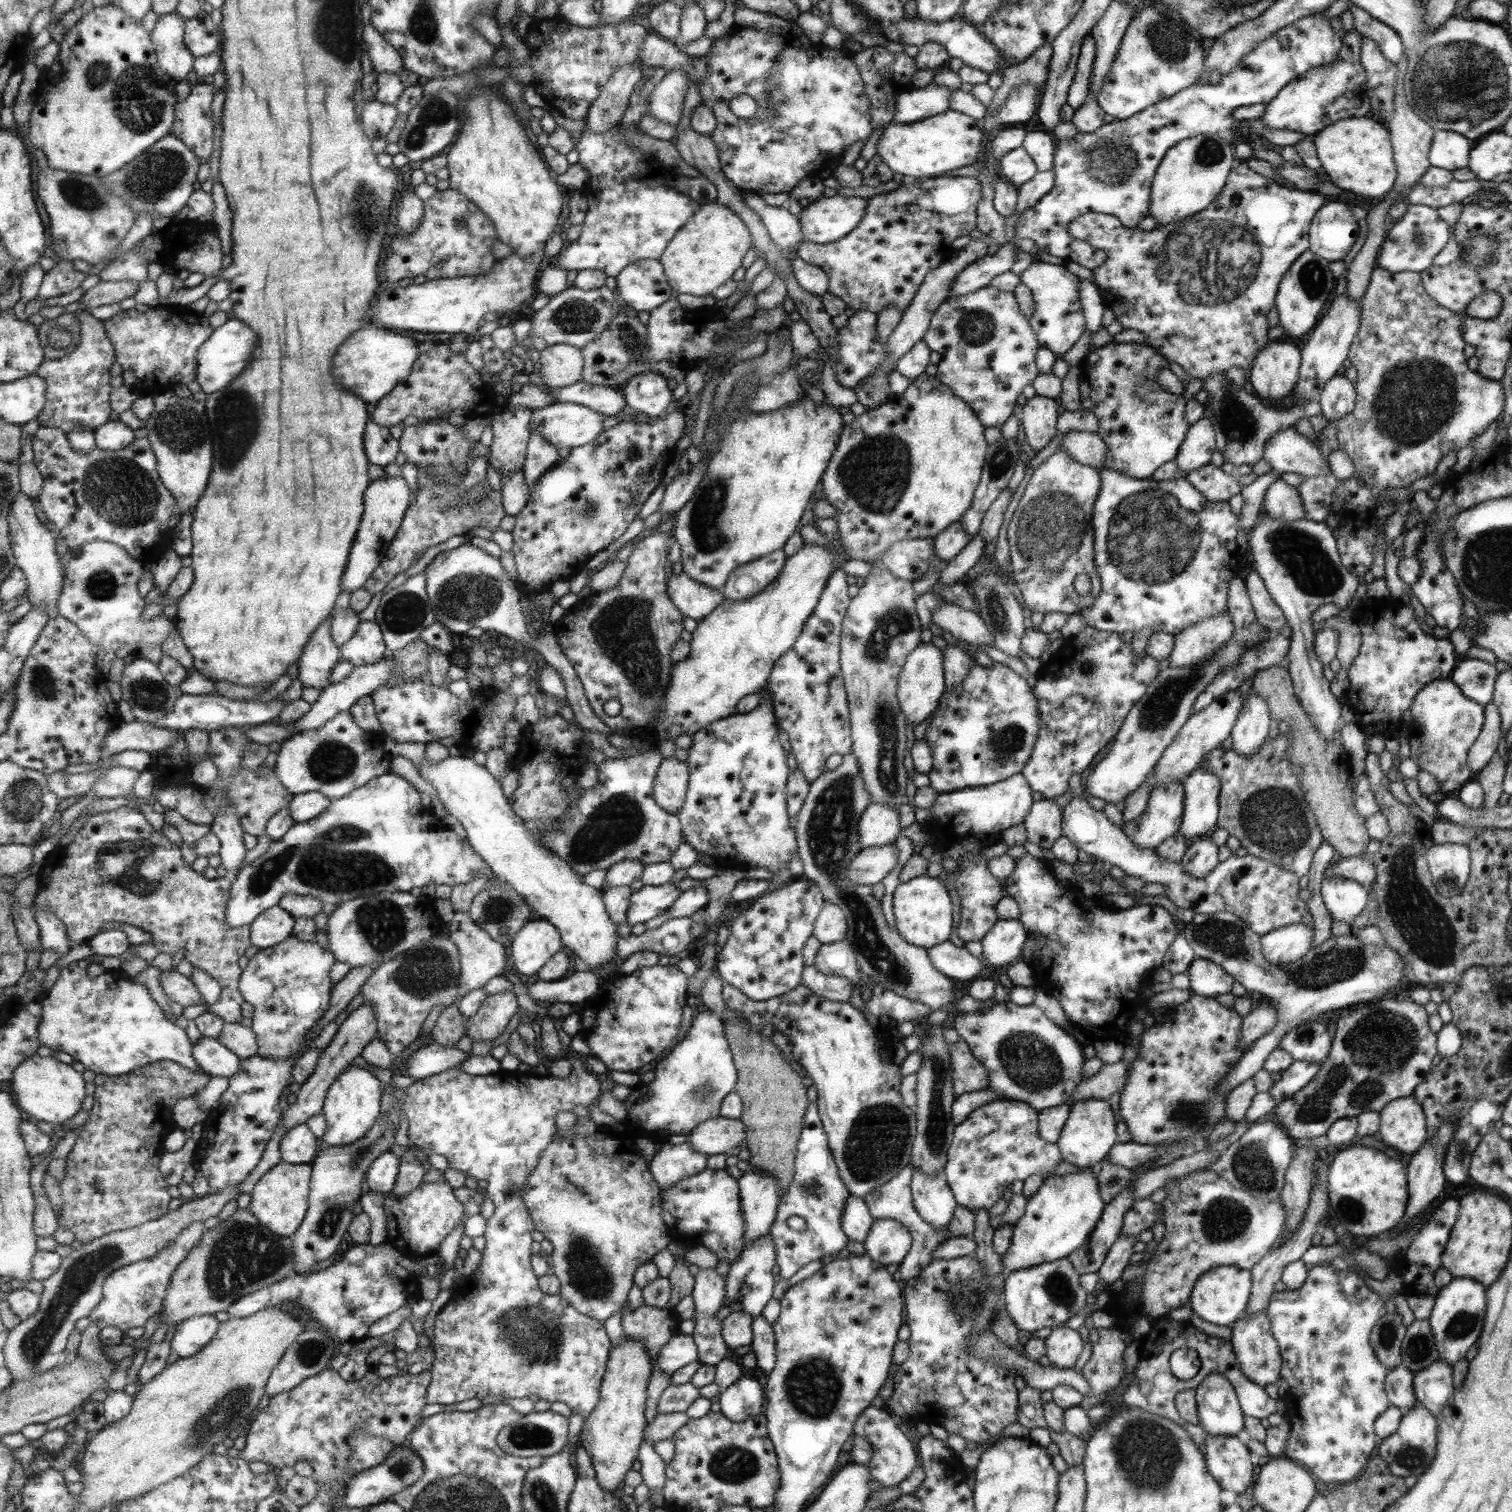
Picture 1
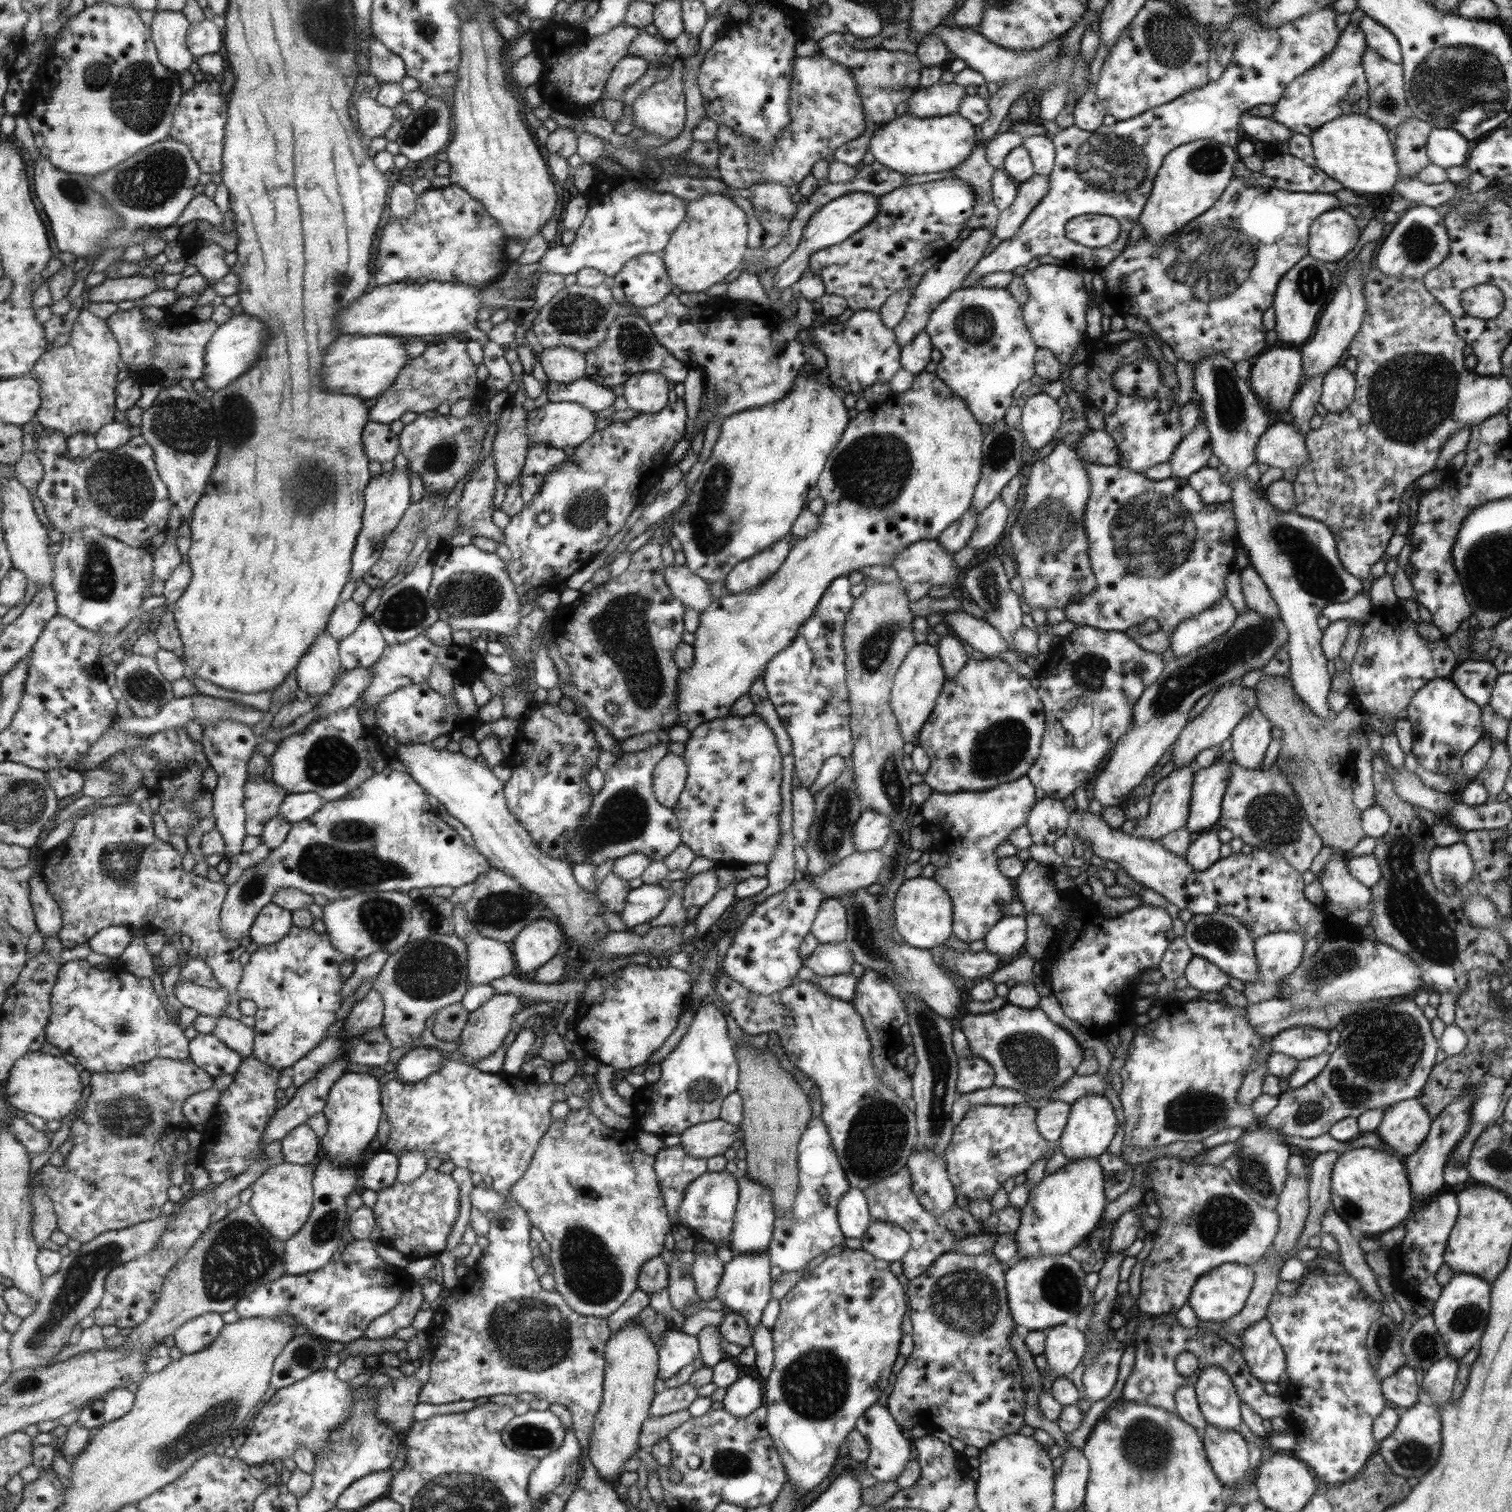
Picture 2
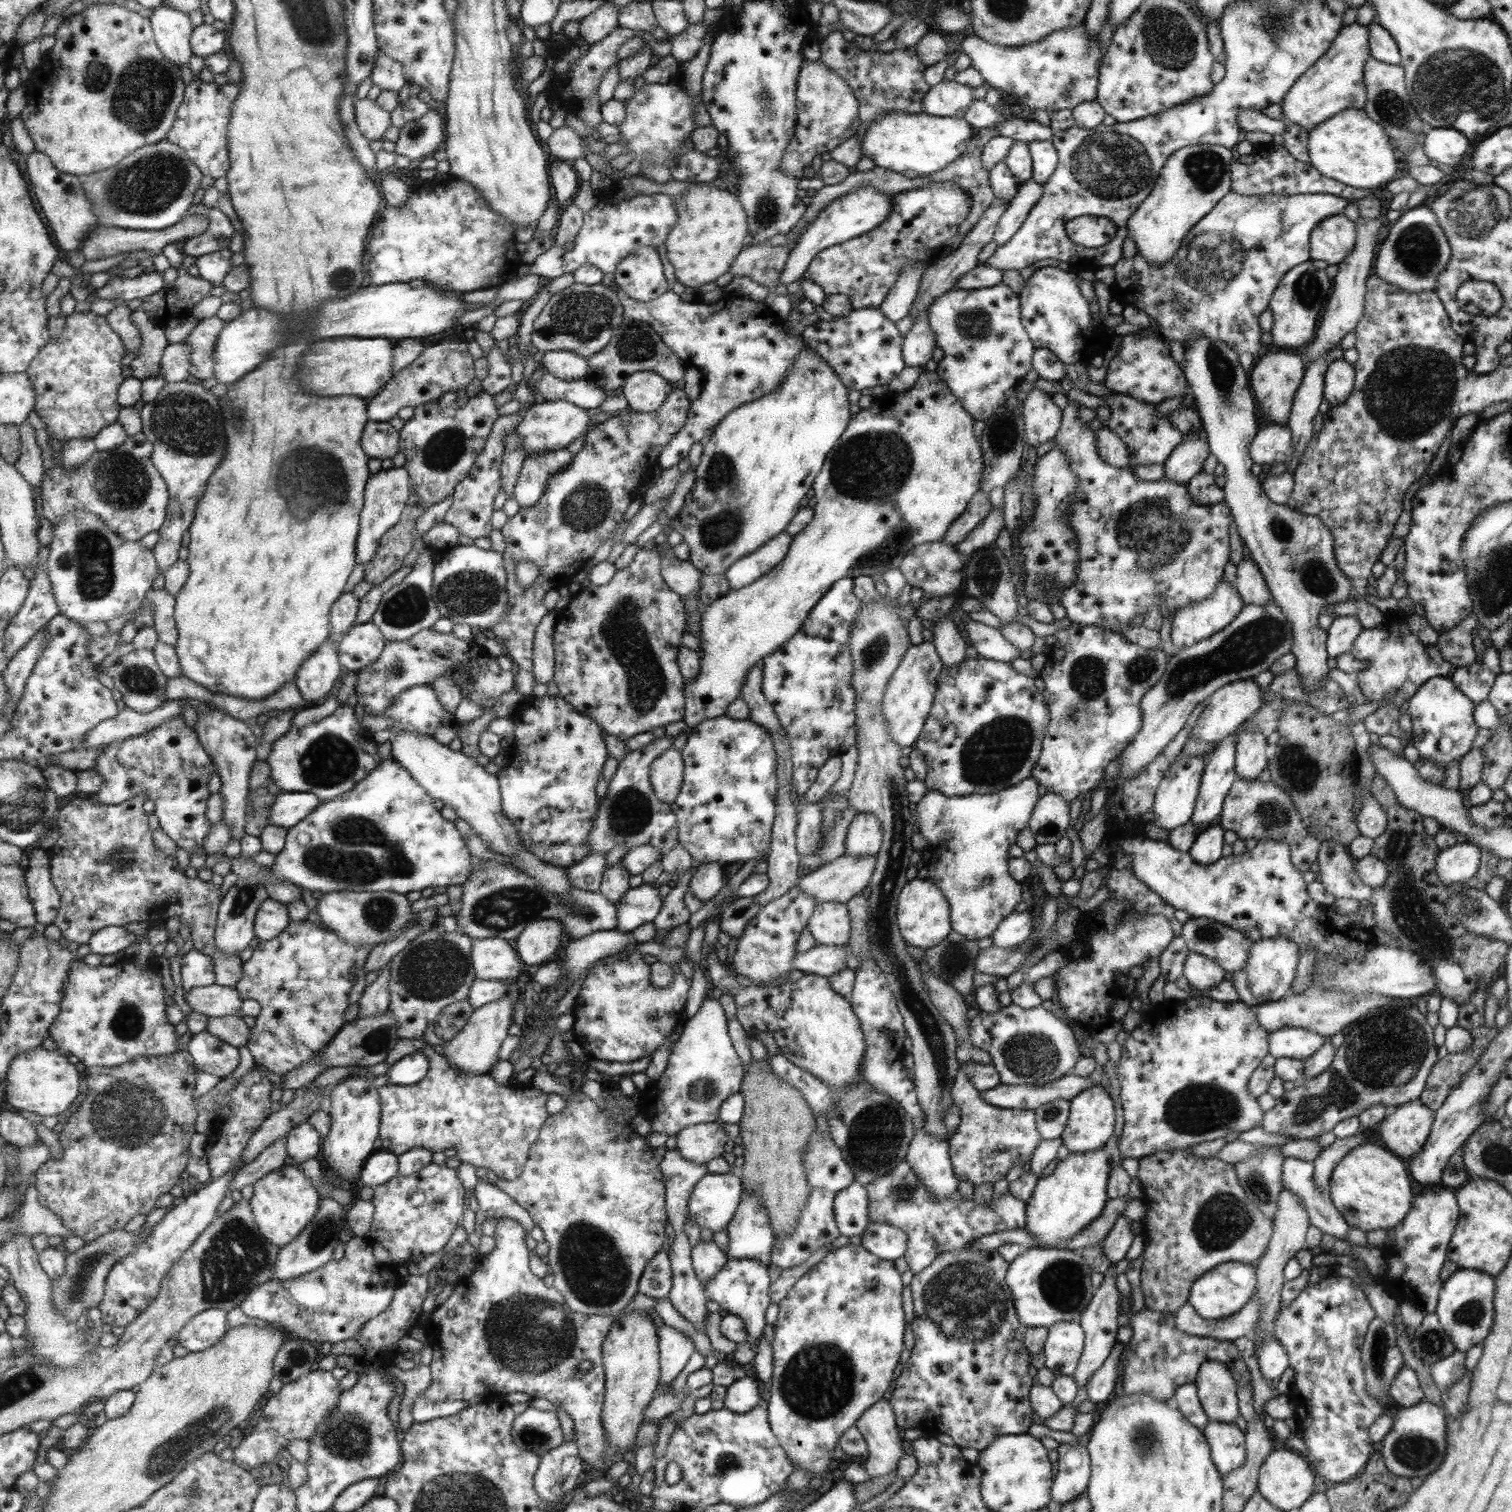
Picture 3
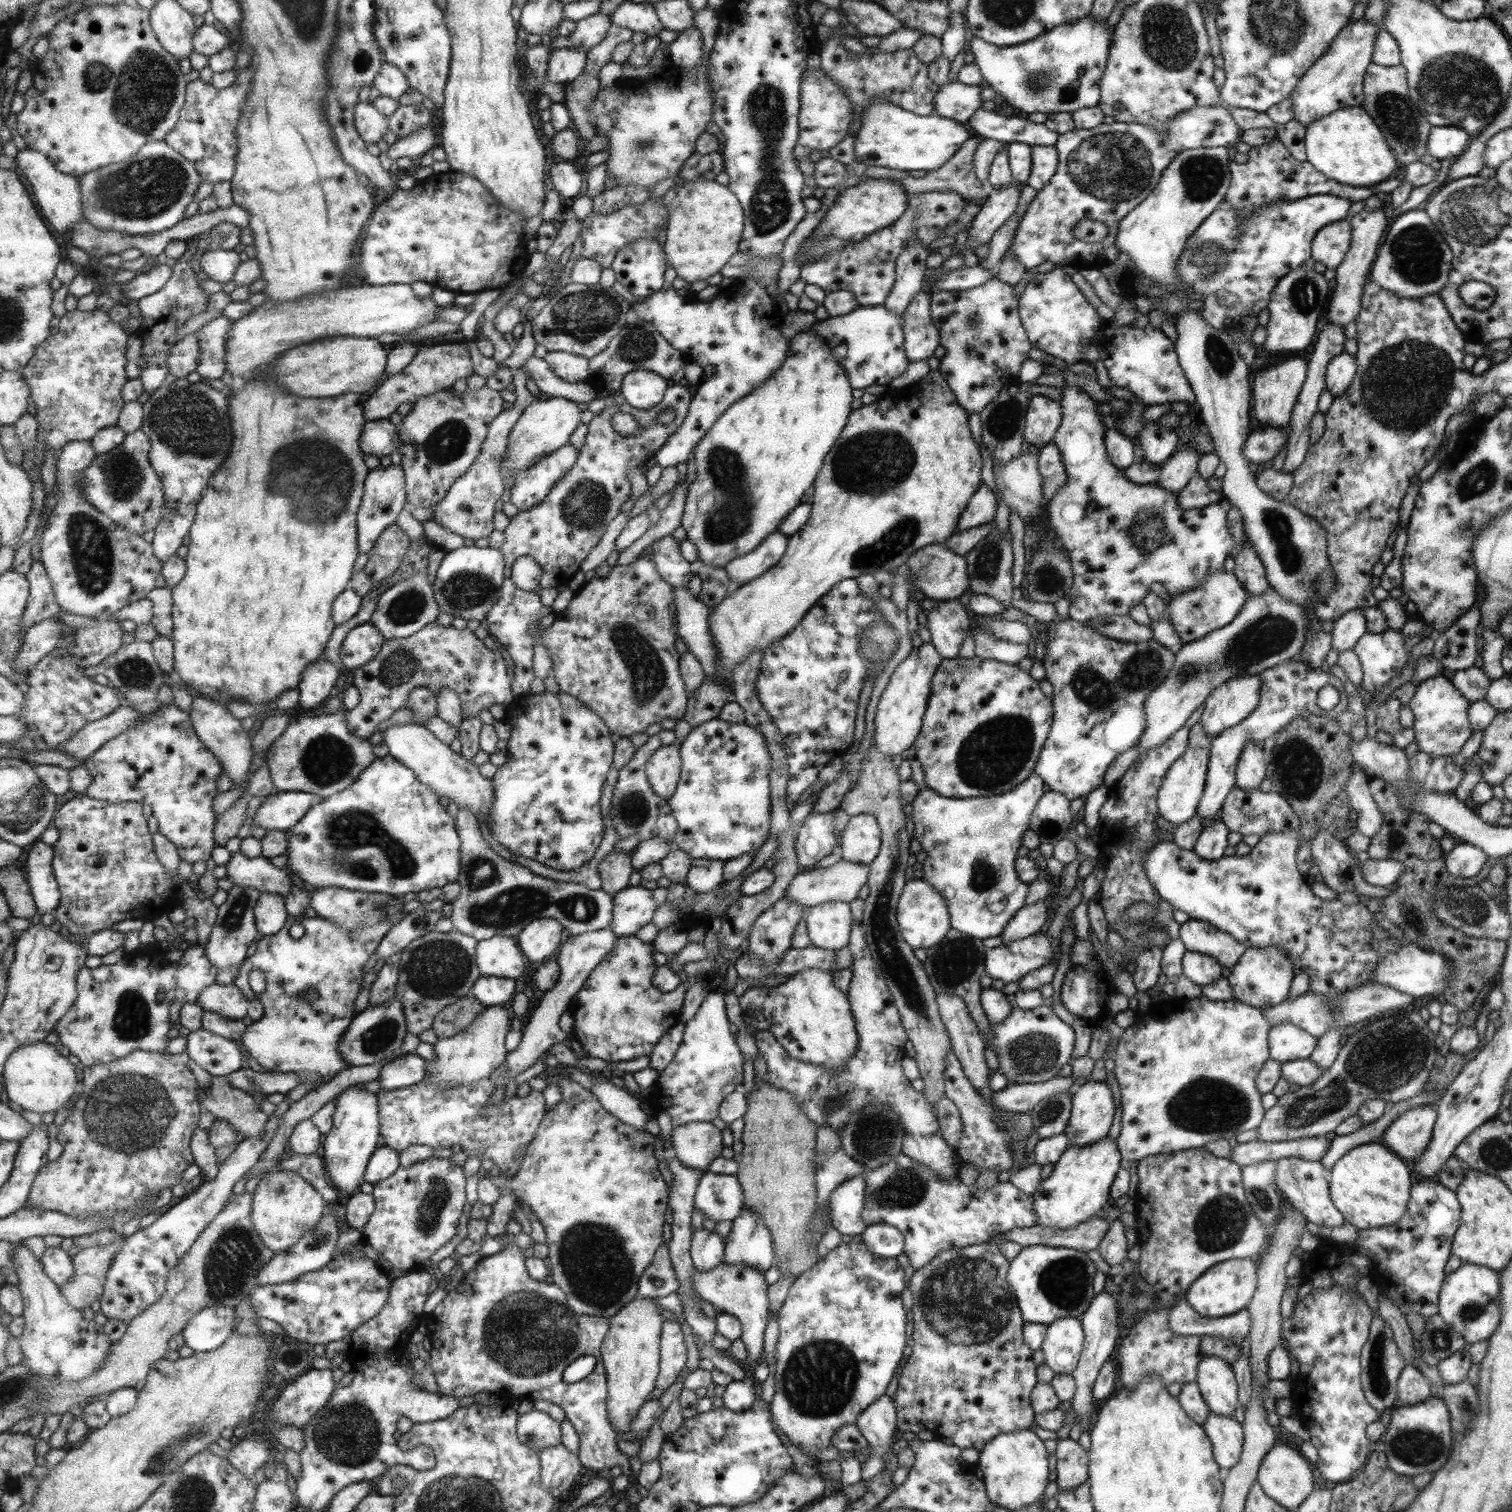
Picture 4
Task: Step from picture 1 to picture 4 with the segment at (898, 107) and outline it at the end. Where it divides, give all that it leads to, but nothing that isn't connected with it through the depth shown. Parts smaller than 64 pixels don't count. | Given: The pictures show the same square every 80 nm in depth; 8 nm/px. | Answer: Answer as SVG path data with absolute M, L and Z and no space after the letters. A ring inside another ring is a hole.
M948 81L938 86L933 95L933 113L941 118L965 123L981 106L979 92L982 86L966 85L959 81Z

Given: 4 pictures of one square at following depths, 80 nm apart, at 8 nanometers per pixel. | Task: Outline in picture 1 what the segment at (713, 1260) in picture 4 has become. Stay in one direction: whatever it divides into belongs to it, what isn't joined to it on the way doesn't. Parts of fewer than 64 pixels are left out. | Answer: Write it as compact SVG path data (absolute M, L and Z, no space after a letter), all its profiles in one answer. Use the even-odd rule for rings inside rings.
M700 1268L695 1278L696 1283L692 1298L695 1306L693 1317L696 1324L691 1335L699 1347L699 1362L703 1365L715 1366L719 1361L725 1359L727 1349L729 1348L722 1337L721 1319L719 1320L715 1317L718 1309L725 1305L726 1279L716 1273L714 1268Z

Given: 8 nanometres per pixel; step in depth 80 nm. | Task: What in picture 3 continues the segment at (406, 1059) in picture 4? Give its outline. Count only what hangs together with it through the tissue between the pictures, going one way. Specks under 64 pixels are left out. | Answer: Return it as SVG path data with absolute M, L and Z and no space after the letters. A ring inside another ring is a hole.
M421 1050L401 1057L386 1073L389 1076L389 1084L417 1085L429 1076L431 1065L429 1060L430 1058Z

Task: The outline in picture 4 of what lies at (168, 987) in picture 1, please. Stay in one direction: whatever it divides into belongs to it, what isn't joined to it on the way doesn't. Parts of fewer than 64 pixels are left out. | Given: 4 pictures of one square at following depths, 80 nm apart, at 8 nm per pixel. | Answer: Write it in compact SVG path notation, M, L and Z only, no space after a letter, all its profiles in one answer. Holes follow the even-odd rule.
M235 983L227 986L212 984L207 990L203 990L203 994L199 994L196 1004L204 1011L239 1021L249 1014L251 1006L249 999Z

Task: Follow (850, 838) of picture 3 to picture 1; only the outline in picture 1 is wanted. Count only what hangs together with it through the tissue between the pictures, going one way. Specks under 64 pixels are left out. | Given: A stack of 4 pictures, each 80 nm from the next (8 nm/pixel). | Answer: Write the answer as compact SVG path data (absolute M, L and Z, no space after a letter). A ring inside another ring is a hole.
M870 801L858 822L858 839L862 848L891 845L901 829L895 807Z

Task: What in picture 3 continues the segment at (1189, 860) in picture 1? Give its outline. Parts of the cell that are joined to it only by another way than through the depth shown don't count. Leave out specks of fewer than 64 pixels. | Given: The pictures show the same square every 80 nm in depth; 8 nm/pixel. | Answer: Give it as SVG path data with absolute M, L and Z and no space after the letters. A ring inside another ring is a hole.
M1214 823L1209 829L1197 834L1188 853L1194 862L1207 866L1221 858L1221 846L1223 846L1223 830Z

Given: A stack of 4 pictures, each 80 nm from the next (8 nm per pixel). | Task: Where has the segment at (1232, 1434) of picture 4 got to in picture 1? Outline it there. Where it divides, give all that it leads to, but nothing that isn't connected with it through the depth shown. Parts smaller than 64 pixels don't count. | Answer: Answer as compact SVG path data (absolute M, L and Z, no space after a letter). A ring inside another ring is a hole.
M1205 1435L1203 1455L1207 1471L1223 1490L1243 1494L1253 1478L1253 1464L1249 1462L1249 1450L1237 1437Z

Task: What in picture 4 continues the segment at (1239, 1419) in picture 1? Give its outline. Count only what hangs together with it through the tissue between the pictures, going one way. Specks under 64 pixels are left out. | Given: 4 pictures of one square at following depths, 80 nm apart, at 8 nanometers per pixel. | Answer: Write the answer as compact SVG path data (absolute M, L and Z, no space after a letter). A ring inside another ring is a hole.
M1206 1356L1199 1361L1196 1370L1196 1379L1201 1398L1209 1413L1217 1416L1233 1416L1233 1410L1237 1408L1233 1372L1223 1364L1222 1358Z

